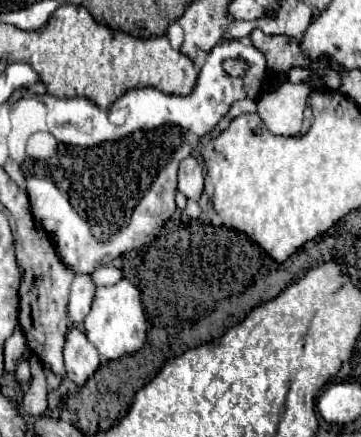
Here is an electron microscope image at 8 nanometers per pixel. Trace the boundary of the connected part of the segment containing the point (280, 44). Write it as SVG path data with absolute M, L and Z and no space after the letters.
M253 29L251 33L253 45L265 55L267 67L275 73L287 73L291 67L307 67L309 57L303 55L303 63L299 63L299 41L287 35L265 35L261 29Z

